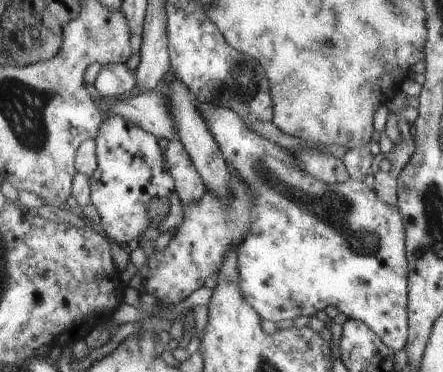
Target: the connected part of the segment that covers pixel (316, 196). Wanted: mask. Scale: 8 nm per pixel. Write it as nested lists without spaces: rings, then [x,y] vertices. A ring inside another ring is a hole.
[[[195,96],[195,100],[197,100],[197,106],[199,110],[204,114],[204,119],[207,121],[207,124],[209,125],[209,128],[211,129],[213,136],[217,139],[217,142],[220,145],[223,154],[227,159],[228,165],[231,168],[231,172],[234,172],[234,174],[241,181],[244,181],[250,187],[251,194],[254,195],[254,205],[251,207],[252,213],[254,214],[254,221],[252,222],[251,230],[248,232],[246,239],[241,244],[240,257],[238,258],[239,270],[240,270],[239,274],[240,277],[242,278],[242,280],[240,281],[240,287],[242,288],[242,293],[244,294],[244,297],[247,299],[247,302],[261,315],[262,319],[271,320],[271,322],[274,323],[279,322],[279,320],[293,321],[295,320],[295,318],[299,318],[299,316],[307,316],[309,318],[314,317],[315,314],[317,314],[317,312],[321,312],[321,310],[325,310],[325,308],[327,308],[327,306],[329,306],[330,304],[335,306],[340,312],[343,312],[343,314],[345,314],[348,319],[357,319],[366,322],[371,327],[371,330],[374,330],[387,343],[387,346],[390,346],[393,350],[397,351],[397,350],[401,350],[401,348],[406,348],[408,343],[409,329],[410,329],[410,312],[409,312],[410,266],[408,262],[408,250],[406,247],[406,222],[404,221],[403,215],[401,214],[398,205],[390,205],[387,204],[386,202],[383,202],[383,199],[379,198],[379,195],[376,193],[376,190],[374,188],[369,188],[369,186],[363,183],[363,181],[349,179],[341,184],[339,183],[329,184],[323,182],[320,178],[314,177],[311,173],[304,171],[301,167],[298,167],[296,165],[295,152],[289,151],[286,148],[283,148],[281,145],[275,144],[275,142],[269,140],[269,138],[267,138],[266,136],[263,136],[262,134],[255,132],[255,130],[253,130],[249,126],[249,123],[245,122],[242,116],[240,114],[237,114],[237,112],[235,112],[235,110],[233,110],[231,107],[226,107],[223,105],[218,105],[217,103],[210,103],[207,101],[203,101],[202,103],[199,103],[199,100],[196,98],[196,96]]]

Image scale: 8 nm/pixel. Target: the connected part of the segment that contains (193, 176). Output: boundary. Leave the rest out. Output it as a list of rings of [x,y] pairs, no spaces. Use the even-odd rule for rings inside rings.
[[[177,138],[169,141],[168,149],[165,152],[168,165],[176,178],[179,194],[187,204],[201,200],[208,190],[208,186],[201,176],[199,169],[194,168],[189,151]]]

